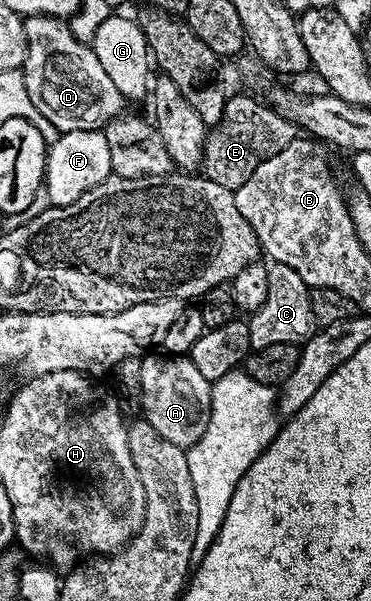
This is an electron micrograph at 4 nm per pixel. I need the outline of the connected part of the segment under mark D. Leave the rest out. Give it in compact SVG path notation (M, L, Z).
M29 16L24 23L27 56L23 73L27 96L31 96L31 104L35 104L35 108L39 108L47 120L51 120L58 132L101 130L126 109L127 99L99 64L92 45L77 40L68 21Z

